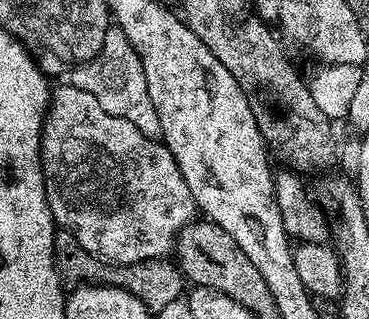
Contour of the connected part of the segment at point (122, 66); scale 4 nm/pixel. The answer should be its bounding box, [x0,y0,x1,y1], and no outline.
[71,29,160,139]

